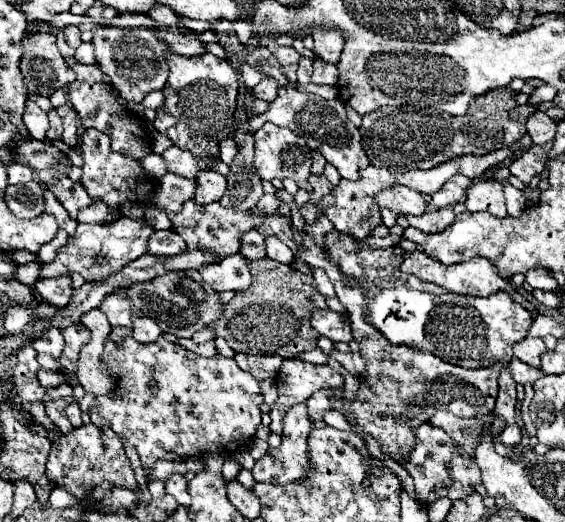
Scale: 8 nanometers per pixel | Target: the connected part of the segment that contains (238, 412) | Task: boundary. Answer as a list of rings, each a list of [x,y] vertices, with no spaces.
[[[126,338],[124,350],[116,350],[112,342],[106,340],[102,358],[110,368],[108,372],[118,378],[118,388],[106,396],[96,396],[96,404],[90,410],[90,420],[98,428],[112,428],[122,440],[132,444],[140,456],[140,464],[146,476],[158,460],[178,460],[182,456],[200,458],[222,450],[236,452],[250,446],[250,442],[254,440],[262,414],[262,392],[258,380],[252,374],[244,372],[234,358],[224,358],[220,354],[204,358],[164,338],[158,338],[150,344]]]

